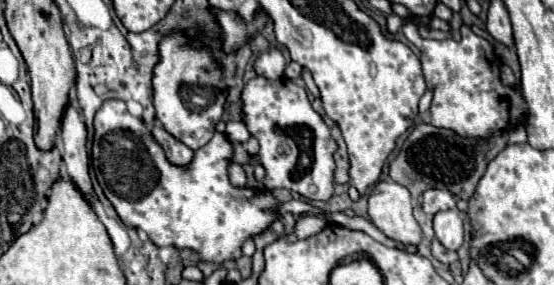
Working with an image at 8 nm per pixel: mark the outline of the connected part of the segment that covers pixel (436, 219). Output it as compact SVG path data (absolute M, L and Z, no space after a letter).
M457 210L437 212L433 216L433 230L447 250L457 250L463 244L463 220Z

